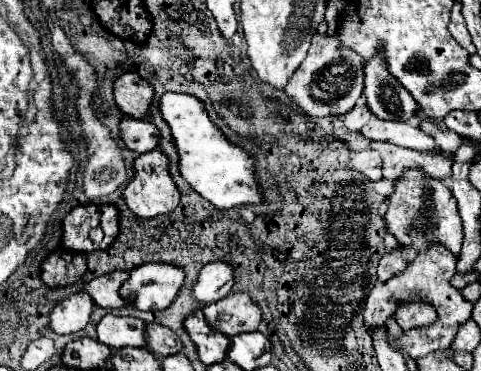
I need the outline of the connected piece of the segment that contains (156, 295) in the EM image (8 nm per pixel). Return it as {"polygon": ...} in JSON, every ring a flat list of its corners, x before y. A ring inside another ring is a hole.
{"polygon":[[142,264,130,272,120,292,138,310,166,310,178,298,184,278,174,264]]}

